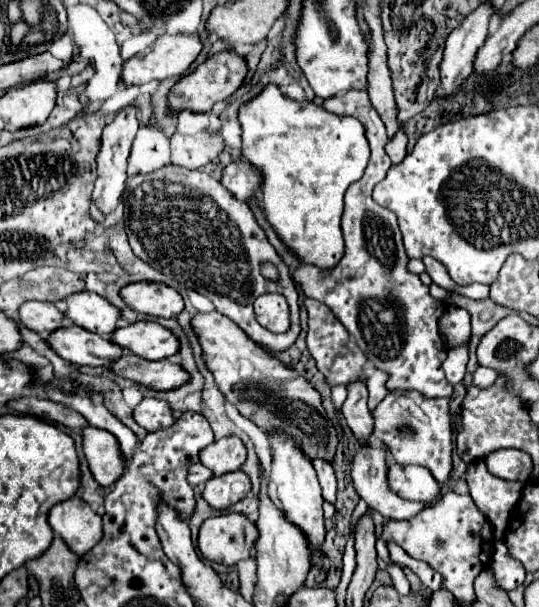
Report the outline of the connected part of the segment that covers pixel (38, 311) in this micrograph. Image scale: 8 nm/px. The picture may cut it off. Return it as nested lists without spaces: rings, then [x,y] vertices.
[[[25,302],[19,308],[19,316],[27,328],[41,336],[49,336],[49,332],[53,334],[67,324],[65,312],[61,312],[51,302]]]

